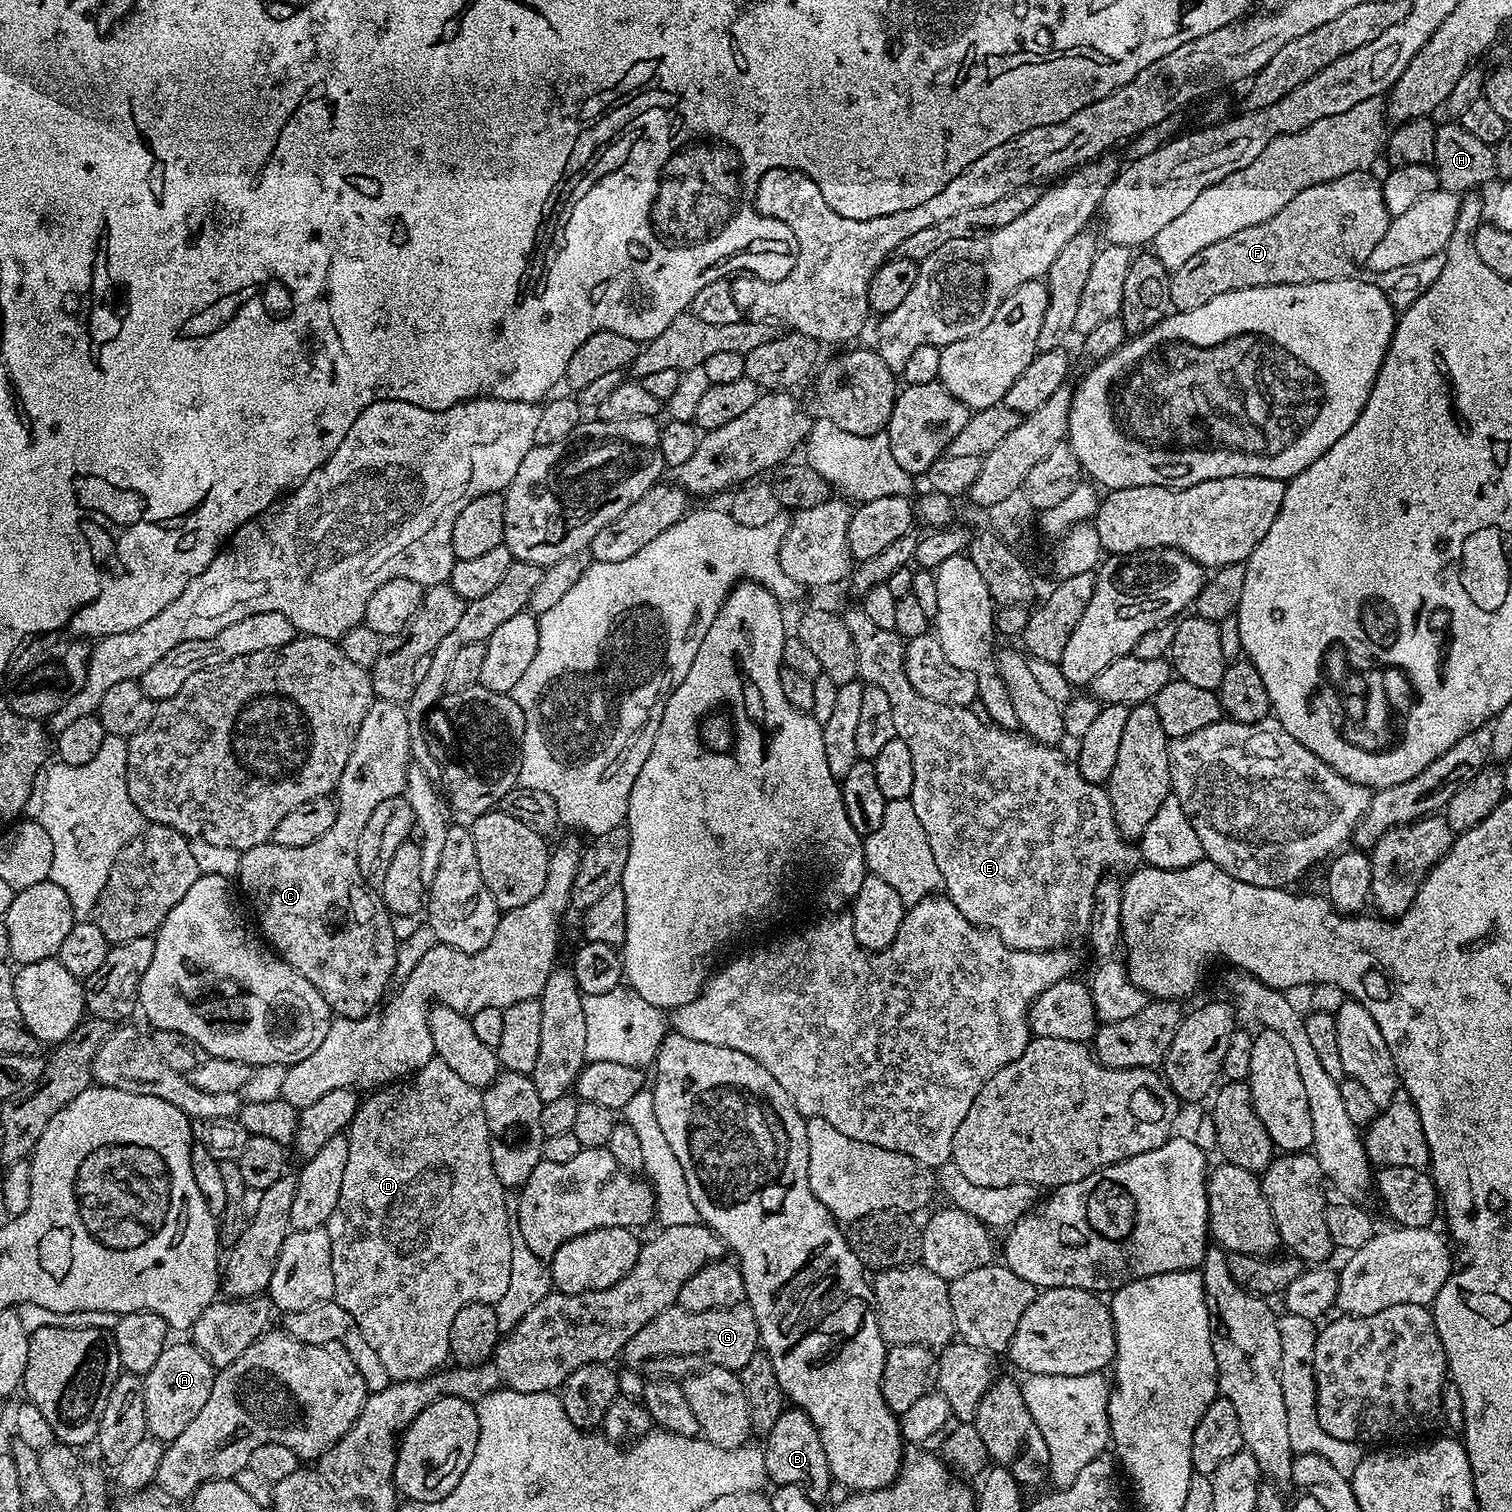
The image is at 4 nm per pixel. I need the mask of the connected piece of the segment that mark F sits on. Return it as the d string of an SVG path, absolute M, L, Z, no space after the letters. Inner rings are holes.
M1357 170L1327 180L1324 184L1310 186L1294 194L1294 198L1290 198L1290 202L1286 202L1278 214L1254 226L1246 226L1230 238L1222 238L1222 242L1214 242L1206 246L1206 250L1198 250L1194 258L1188 259L1171 273L1170 298L1173 309L1177 312L1195 310L1197 306L1206 306L1210 298L1231 292L1234 288L1309 284L1355 277L1356 268L1363 269L1367 265L1374 246L1378 246L1382 234L1386 234L1390 219L1381 177L1368 171L1372 170Z

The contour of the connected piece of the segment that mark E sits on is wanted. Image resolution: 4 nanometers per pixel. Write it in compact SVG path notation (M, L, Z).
M856 606L852 608L849 612L845 611L843 613L844 621L846 626L850 630L850 638L854 638L854 650L858 650L858 670L860 671L859 679L863 681L864 684L873 684L874 686L882 686L882 690L886 690L887 696L890 698L890 707L894 710L894 730L896 731L896 739L906 742L906 747L910 749L910 758L914 762L914 786L912 787L911 801L914 806L914 814L918 814L918 822L922 822L922 830L926 830L926 842L930 842L930 854L934 854L934 866L938 866L940 871L940 878L943 887L948 887L946 889L946 895L949 900L952 900L958 910L962 910L962 914L968 920L972 921L974 924L981 925L1002 938L1004 944L1008 944L1012 948L1021 948L1022 950L1030 950L1031 952L1042 952L1046 948L1059 948L1065 943L1064 940L1068 936L1068 931L1071 930L1075 924L1083 925L1085 921L1089 919L1092 908L1092 895L1094 894L1094 888L1102 884L1102 878L1100 875L1103 874L1107 868L1124 868L1132 860L1132 852L1134 856L1134 848L1132 848L1127 839L1121 836L1118 826L1116 825L1116 819L1112 813L1112 807L1110 806L1110 798L1108 797L1107 787L1098 784L1088 784L1084 779L1080 777L1080 771L1077 770L1075 763L1071 759L1068 760L1059 751L1061 750L1056 746L1049 746L1047 744L1037 744L1031 742L1029 739L1016 736L1013 731L1006 728L997 728L995 724L991 722L978 722L978 718L974 718L971 707L956 707L950 704L939 704L936 701L931 701L930 698L923 697L922 694L918 694L914 686L911 685L909 678L907 677L906 670L904 669L904 650L905 643L901 640L901 637L896 634L893 630L882 630L882 626L877 626L875 622L870 622L870 617L864 613L863 607Z

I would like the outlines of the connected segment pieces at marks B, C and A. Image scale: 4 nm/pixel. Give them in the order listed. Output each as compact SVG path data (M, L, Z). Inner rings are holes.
M795 1406L785 1407L780 1413L778 1422L767 1432L765 1444L762 1444L764 1454L764 1471L773 1485L789 1484L806 1490L812 1500L820 1502L828 1492L828 1487L833 1487L832 1471L828 1468L826 1450L822 1446L820 1431L804 1411Z
M373 699L366 718L362 718L362 726L358 726L342 778L336 783L336 817L332 828L308 846L291 848L269 842L240 853L238 881L252 903L252 912L260 923L262 936L264 931L263 939L280 959L298 970L298 974L302 974L302 978L306 978L306 982L322 994L337 1017L345 1020L357 1020L377 1011L389 991L388 983L396 976L398 942L394 938L393 915L379 895L364 883L358 870L358 838L362 838L362 830L370 814L374 814L374 809L386 802L386 798L403 793L411 754L410 726L405 705Z
M190 1342L169 1343L149 1372L142 1376L144 1381L144 1413L147 1435L161 1442L171 1442L198 1418L198 1410L206 1406L210 1390L216 1381L217 1369Z

